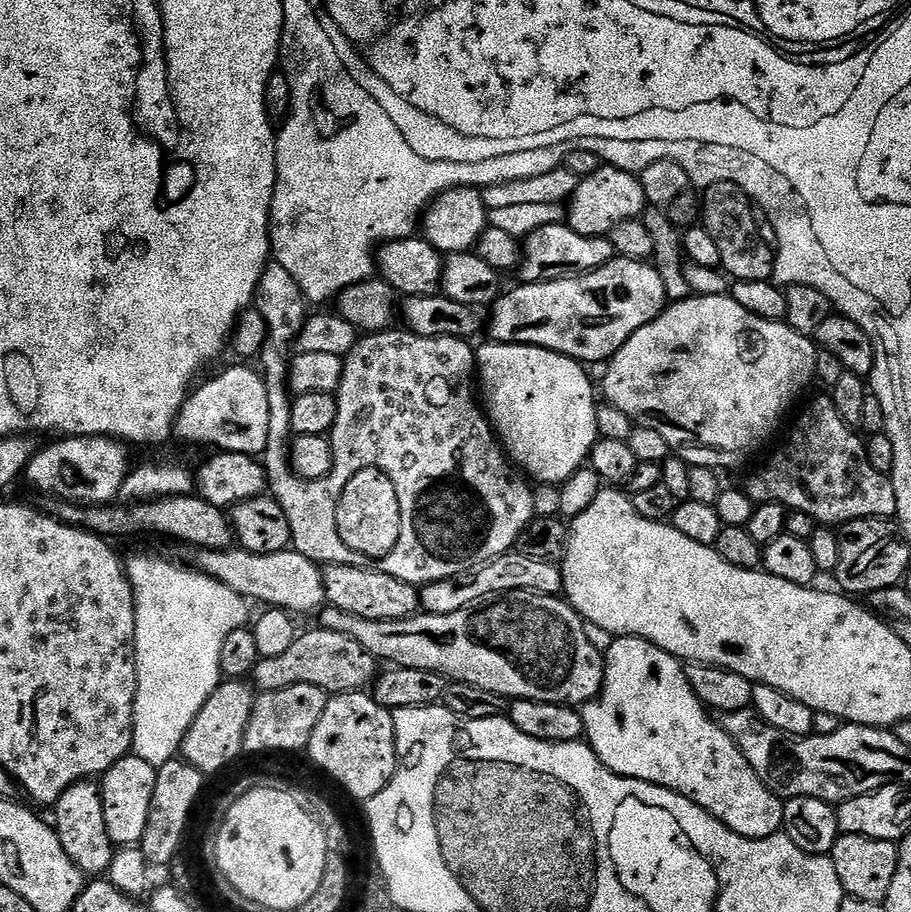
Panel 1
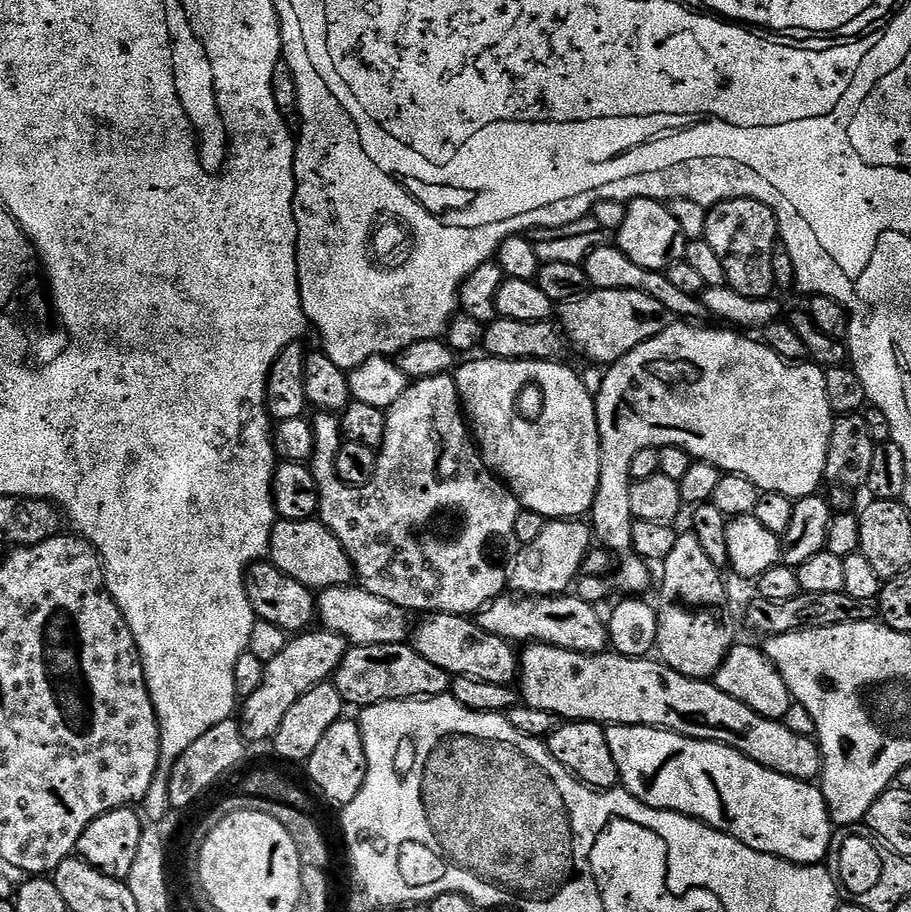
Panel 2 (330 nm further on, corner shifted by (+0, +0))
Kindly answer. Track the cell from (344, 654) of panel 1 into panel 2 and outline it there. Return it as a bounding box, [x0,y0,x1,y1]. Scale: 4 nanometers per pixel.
[334,643,450,710]

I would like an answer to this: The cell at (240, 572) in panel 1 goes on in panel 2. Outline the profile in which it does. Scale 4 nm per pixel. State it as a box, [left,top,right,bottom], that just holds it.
[316,586,409,645]

